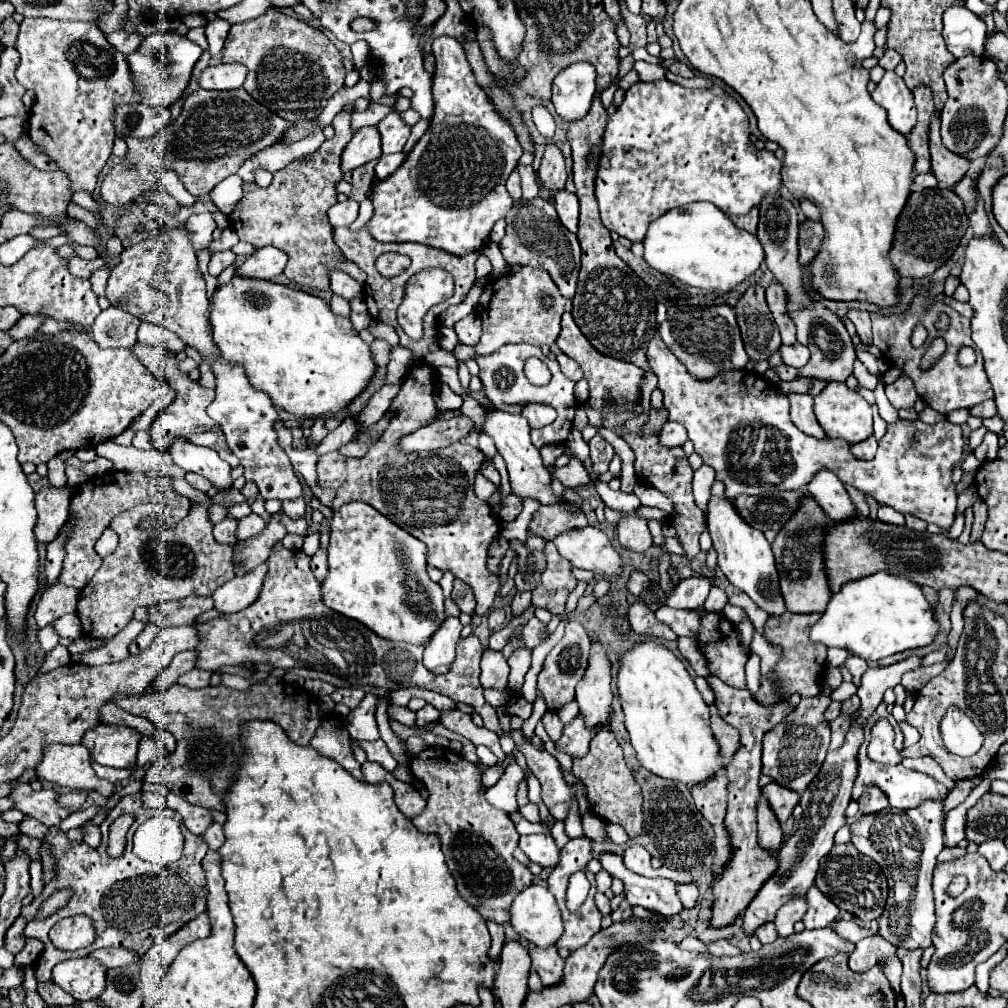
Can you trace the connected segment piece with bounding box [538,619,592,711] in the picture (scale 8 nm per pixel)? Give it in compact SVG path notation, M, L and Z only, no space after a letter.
M572 619L566 625L566 633L562 637L562 641L546 655L542 671L538 673L538 691L542 693L546 707L550 711L558 711L564 705L574 701L574 687L576 683L582 679L586 667L588 667L588 655L590 655L590 647L592 647L592 639L588 637L586 629L582 627L582 623L578 623L576 619Z

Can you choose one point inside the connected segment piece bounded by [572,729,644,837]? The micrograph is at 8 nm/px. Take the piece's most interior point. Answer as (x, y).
(613, 793)

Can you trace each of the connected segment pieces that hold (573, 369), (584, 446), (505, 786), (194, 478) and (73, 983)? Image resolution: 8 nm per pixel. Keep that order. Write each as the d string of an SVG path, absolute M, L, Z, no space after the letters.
M558 353L556 361L560 363L560 369L562 369L562 373L564 373L568 379L572 379L572 381L578 381L578 379L582 379L582 369L578 367L578 363L576 363L574 359L566 357L564 353Z
M572 429L572 433L568 435L568 441L566 445L572 449L572 453L586 465L588 473L592 475L592 479L598 479L598 475L592 471L592 465L590 465L590 455L588 455L588 443L582 439L580 431L578 429Z
M518 763L508 765L504 775L498 779L498 783L486 789L486 801L492 803L496 809L504 809L506 813L514 811L518 807L516 793L518 793L518 785L522 779L524 779L524 773L518 767Z
M186 473L186 481L188 481L192 487L196 487L196 489L200 489L200 491L204 491L204 493L212 487L212 483L210 483L206 477L198 475L198 473Z
M92 957L62 961L52 969L54 983L78 1001L98 999L104 989L104 975L106 967Z

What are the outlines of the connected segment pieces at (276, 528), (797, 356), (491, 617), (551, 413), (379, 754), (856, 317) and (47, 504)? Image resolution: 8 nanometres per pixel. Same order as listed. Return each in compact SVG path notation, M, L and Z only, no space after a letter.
M274 515L272 521L266 525L266 529L260 535L250 537L246 541L238 541L234 551L244 561L244 567L240 571L236 571L236 575L244 575L244 573L252 571L254 567L262 565L266 561L266 555L270 555L270 547L276 541L282 541L284 535L286 535L286 529L284 529L284 525Z
M794 343L794 345L790 345L790 347L782 345L782 347L780 347L780 353L782 353L782 361L784 361L786 365L790 365L790 367L796 367L796 369L804 367L804 365L808 363L808 359L810 359L808 347L804 347L804 345L800 345L800 343Z
M492 609L490 613L488 613L488 627L492 629L492 631L496 631L498 627L502 627L506 623L506 611L504 609Z
M538 403L526 405L522 415L528 419L531 428L542 428L550 425L557 417L555 409L548 407L548 405L538 405Z
M352 739L352 745L362 747L366 751L366 755L368 755L368 761L382 763L388 771L396 769L396 761L390 755L390 751L388 751L388 747L386 747L384 741L356 741L356 739Z
M850 309L850 311L848 311L848 317L850 317L850 321L856 325L856 333L860 335L860 341L862 341L862 343L872 343L872 339L870 339L872 331L870 331L870 315L868 315L868 311Z
M46 485L36 493L36 511L38 521L34 527L34 535L42 543L50 543L56 539L58 529L70 517L70 489L68 487L52 487Z

